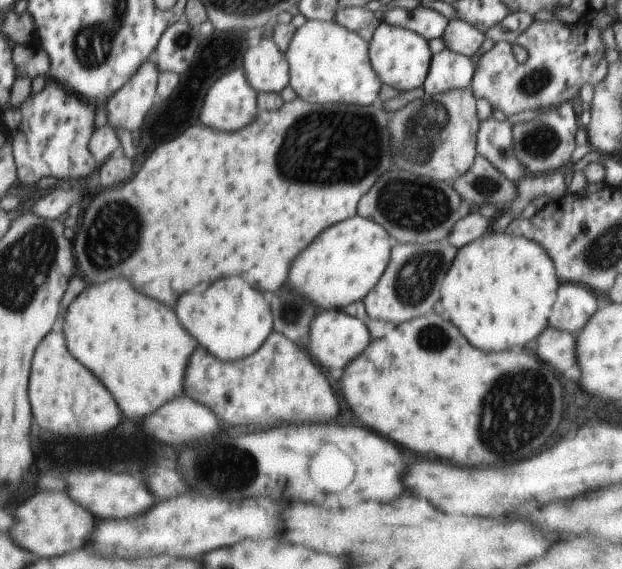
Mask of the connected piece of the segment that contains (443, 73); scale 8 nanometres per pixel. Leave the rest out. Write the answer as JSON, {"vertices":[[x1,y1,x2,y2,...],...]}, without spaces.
{"vertices":[[444,48,431,54,430,67,422,90,424,94,432,96,469,87,473,72,474,64,469,57]]}

